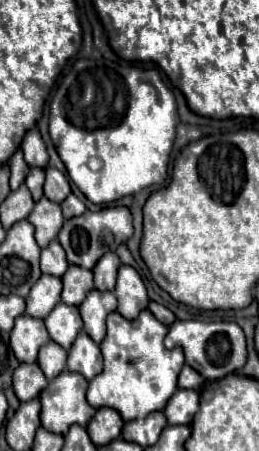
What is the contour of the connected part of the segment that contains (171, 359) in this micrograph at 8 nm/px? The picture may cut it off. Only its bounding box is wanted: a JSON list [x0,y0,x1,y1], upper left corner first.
[87,309,185,421]

